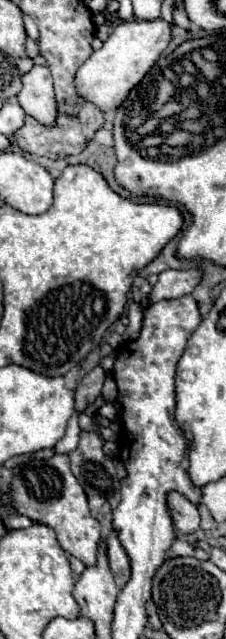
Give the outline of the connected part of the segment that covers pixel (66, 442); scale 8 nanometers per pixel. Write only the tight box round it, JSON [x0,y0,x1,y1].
[54,413,80,453]

